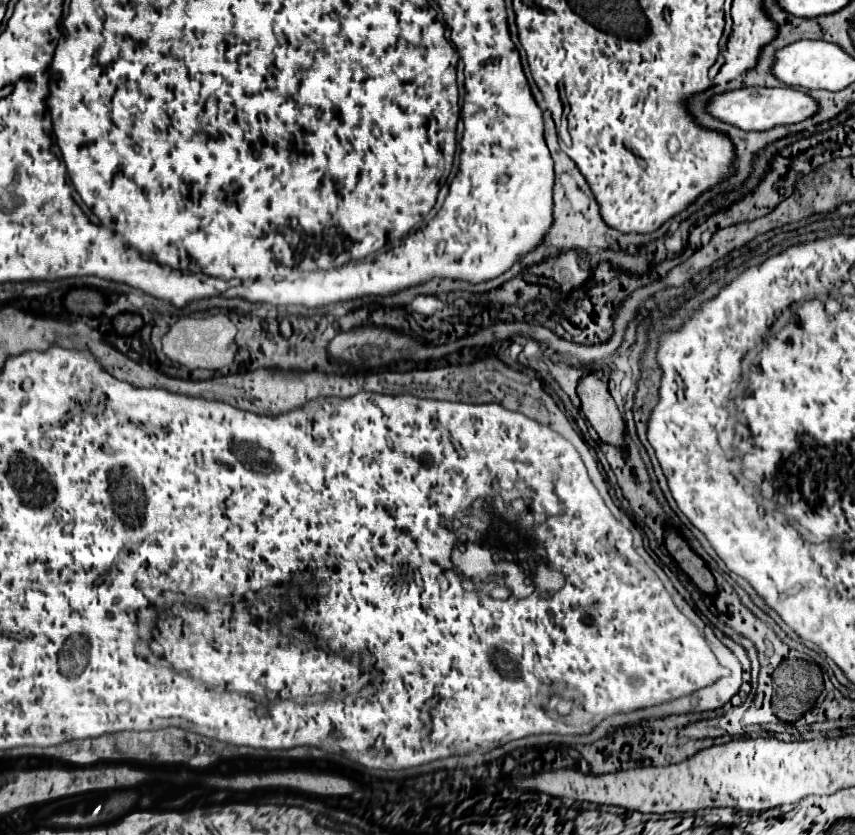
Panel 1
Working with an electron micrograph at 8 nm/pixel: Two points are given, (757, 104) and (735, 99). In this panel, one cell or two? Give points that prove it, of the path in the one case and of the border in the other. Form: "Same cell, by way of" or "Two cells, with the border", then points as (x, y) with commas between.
Same cell, by way of (746, 101)

